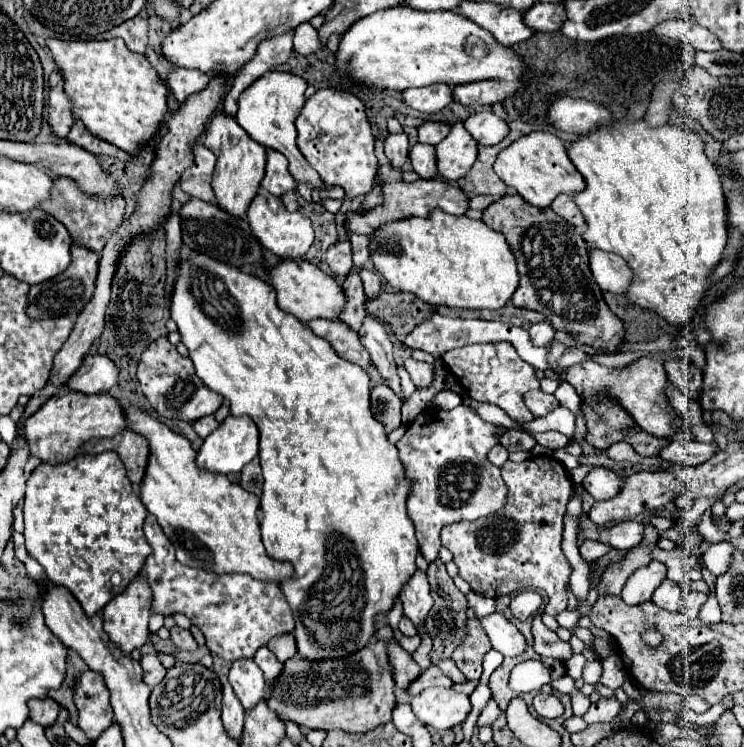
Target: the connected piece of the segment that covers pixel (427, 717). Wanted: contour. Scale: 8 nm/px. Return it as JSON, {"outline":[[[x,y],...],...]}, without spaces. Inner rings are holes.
{"outline":[[[427,688],[411,698],[415,716],[429,728],[449,730],[463,724],[471,712],[469,696],[455,692],[453,688]]]}

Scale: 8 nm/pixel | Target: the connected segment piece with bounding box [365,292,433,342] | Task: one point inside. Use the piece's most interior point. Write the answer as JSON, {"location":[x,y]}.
{"location":[402,311]}

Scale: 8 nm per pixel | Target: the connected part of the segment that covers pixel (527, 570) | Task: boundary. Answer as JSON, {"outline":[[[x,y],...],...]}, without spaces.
{"outline":[[[549,456],[527,458],[519,464],[501,466],[507,484],[507,504],[487,518],[475,522],[455,522],[441,530],[441,542],[453,552],[459,574],[471,590],[485,598],[519,592],[530,586],[543,588],[549,596],[547,614],[557,616],[567,610],[567,586],[573,572],[561,549],[567,502],[573,494],[573,482],[567,470]]]}

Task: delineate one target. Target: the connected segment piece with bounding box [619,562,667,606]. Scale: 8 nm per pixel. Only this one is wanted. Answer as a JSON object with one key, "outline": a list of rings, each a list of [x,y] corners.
{"outline":[[[651,562],[643,568],[637,568],[625,582],[623,590],[621,590],[621,600],[629,606],[637,606],[643,604],[647,600],[651,600],[653,590],[665,580],[667,568],[661,562]]]}

